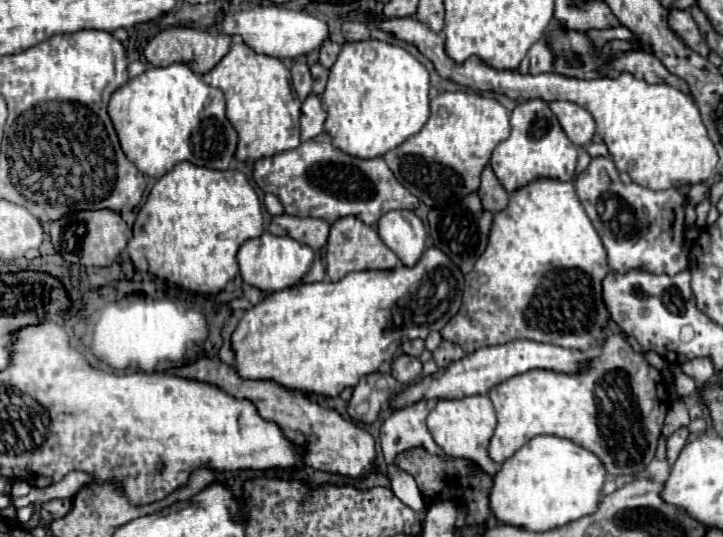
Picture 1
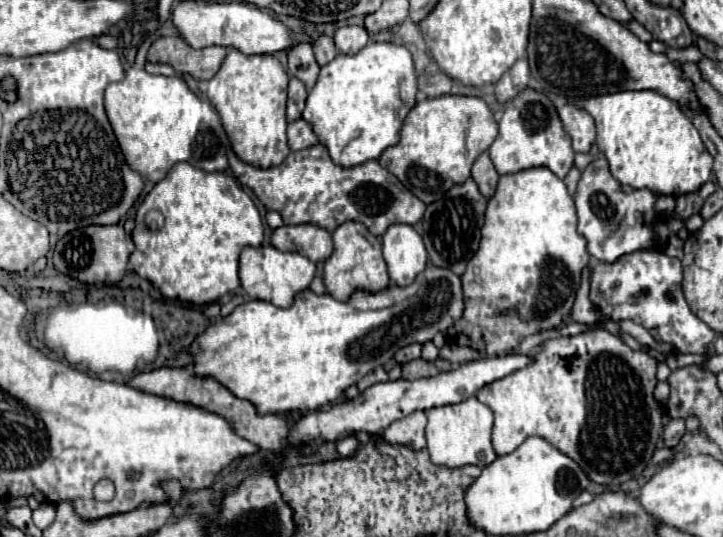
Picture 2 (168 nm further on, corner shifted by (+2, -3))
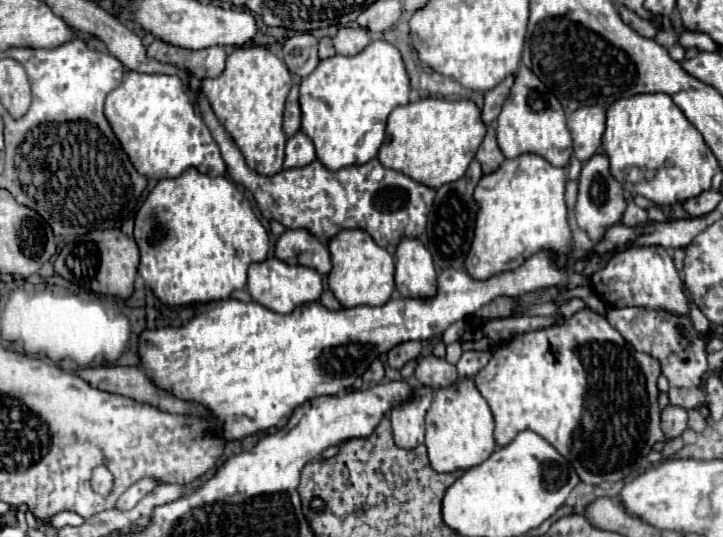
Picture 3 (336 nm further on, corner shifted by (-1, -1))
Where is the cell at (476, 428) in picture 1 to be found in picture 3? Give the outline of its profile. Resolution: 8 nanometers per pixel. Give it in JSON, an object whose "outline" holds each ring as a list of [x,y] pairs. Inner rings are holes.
{"outline":[[[461,379],[459,383],[439,389],[433,397],[431,409],[425,419],[425,445],[429,453],[431,467],[439,473],[453,473],[457,469],[471,469],[483,463],[495,453],[497,443],[493,437],[495,421],[487,401],[477,391],[473,379]]]}

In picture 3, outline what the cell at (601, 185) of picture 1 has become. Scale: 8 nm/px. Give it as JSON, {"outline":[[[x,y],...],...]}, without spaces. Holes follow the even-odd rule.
{"outline":[[[593,155],[585,165],[579,175],[579,197],[575,203],[575,219],[581,229],[589,235],[593,243],[599,243],[607,229],[613,225],[619,225],[623,219],[623,213],[627,209],[625,197],[623,197],[623,185],[609,173],[609,161],[605,155]]]}

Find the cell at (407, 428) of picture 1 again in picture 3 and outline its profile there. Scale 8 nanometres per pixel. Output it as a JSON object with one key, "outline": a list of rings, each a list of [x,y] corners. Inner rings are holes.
{"outline":[[[419,395],[391,409],[391,427],[395,443],[401,449],[415,449],[425,441],[425,413],[431,405],[431,395]]]}

